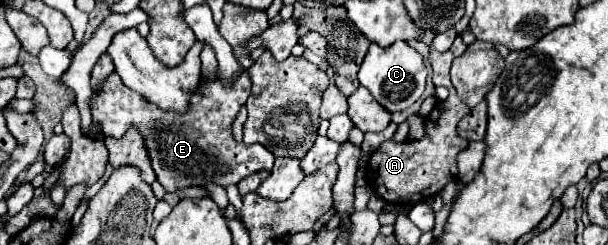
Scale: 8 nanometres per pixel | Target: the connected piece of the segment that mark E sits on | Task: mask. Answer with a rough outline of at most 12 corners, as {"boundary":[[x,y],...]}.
{"boundary":[[246,70],[200,82],[188,114],[112,72],[90,104],[102,134],[138,128],[166,192],[272,170],[232,136]]}

